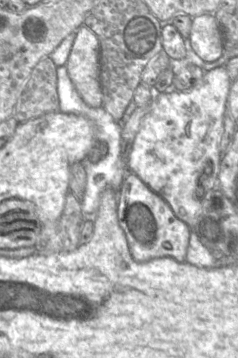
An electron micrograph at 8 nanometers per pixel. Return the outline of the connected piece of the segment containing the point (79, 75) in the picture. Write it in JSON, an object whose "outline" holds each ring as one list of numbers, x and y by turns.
{"outline":[[84,25,76,31,66,68,82,100,90,107,101,107,99,41,96,35]]}

